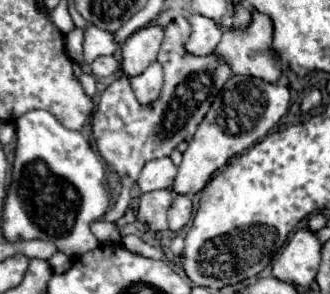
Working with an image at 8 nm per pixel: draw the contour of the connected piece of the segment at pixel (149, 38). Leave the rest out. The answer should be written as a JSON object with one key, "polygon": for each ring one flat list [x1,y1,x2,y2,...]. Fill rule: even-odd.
{"polygon":[[145,26,131,34,121,46,121,74,127,78,143,74,145,68,157,60,161,42,163,28,159,26]]}

